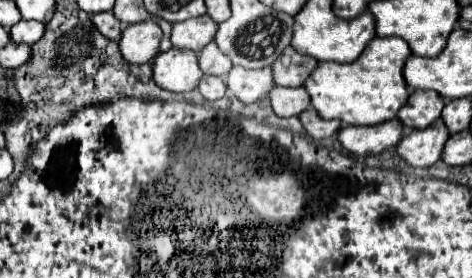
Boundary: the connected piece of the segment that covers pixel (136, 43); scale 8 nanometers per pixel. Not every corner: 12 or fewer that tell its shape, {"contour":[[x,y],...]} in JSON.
{"contour":[[151,19],[127,25],[121,57],[133,65],[159,53],[161,33]]}

